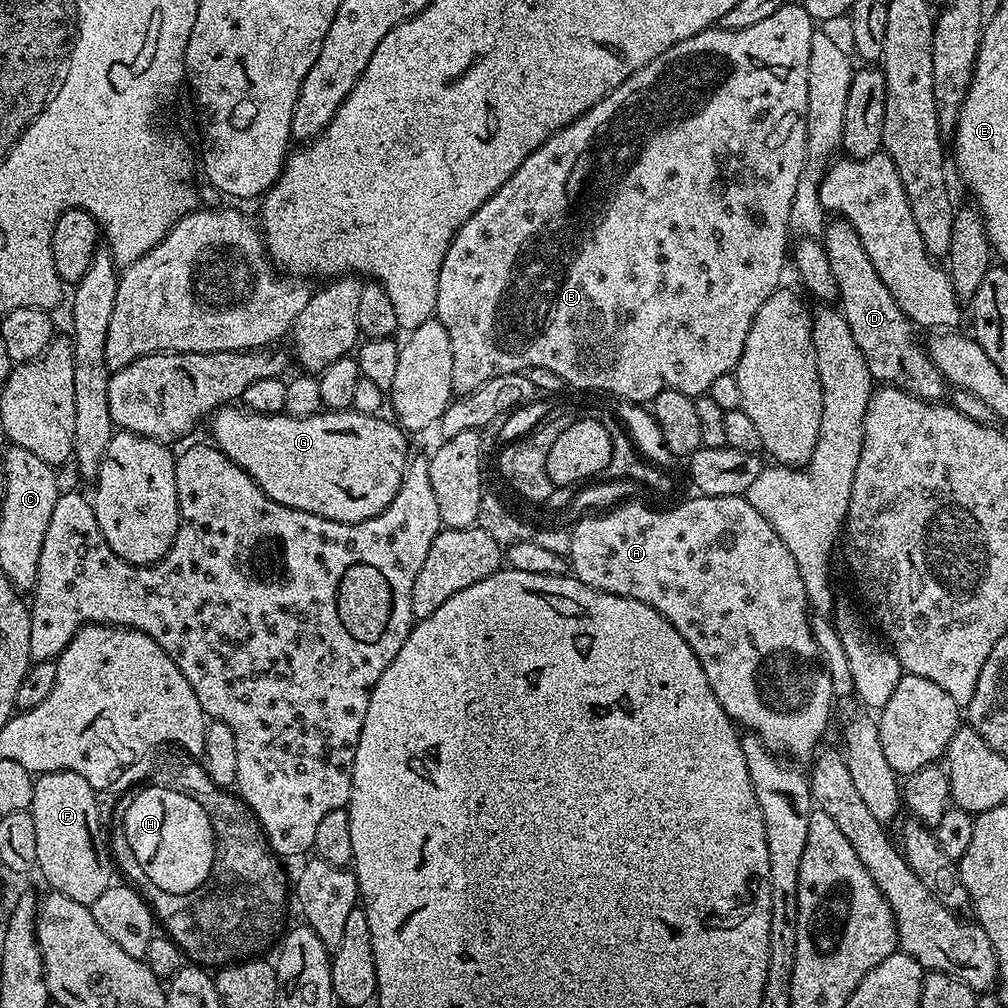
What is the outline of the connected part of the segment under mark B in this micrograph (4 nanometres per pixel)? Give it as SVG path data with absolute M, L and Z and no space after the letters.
M785 2L782 10L774 10L770 18L765 18L763 22L757 22L754 26L746 26L746 30L730 30L713 26L694 34L694 38L686 38L686 42L678 42L666 54L654 58L642 70L635 72L622 86L618 86L602 102L598 102L589 112L584 112L573 124L568 124L561 132L555 132L544 145L538 150L534 150L514 170L514 174L501 186L470 218L462 227L456 231L456 237L450 242L450 246L444 255L442 270L438 274L438 298L436 299L435 319L446 326L446 334L450 334L450 354L454 358L454 370L452 371L452 391L456 394L467 394L478 390L490 378L498 378L502 374L511 372L523 373L534 366L542 366L542 370L550 370L558 374L558 378L564 380L565 385L576 388L593 388L596 392L609 392L612 396L618 397L621 401L632 401L633 404L647 405L662 390L678 390L682 394L693 398L705 395L711 389L713 382L722 378L722 374L732 372L736 364L742 358L742 350L746 346L746 334L750 334L750 326L766 298L781 287L780 275L784 273L786 267L786 257L790 252L790 229L788 219L790 218L790 202L794 202L794 190L798 190L798 178L802 178L804 162L808 159L806 142L808 141L808 115L806 106L808 105L808 79L810 78L810 38L814 31L814 21L810 14L804 9L803 3Z

